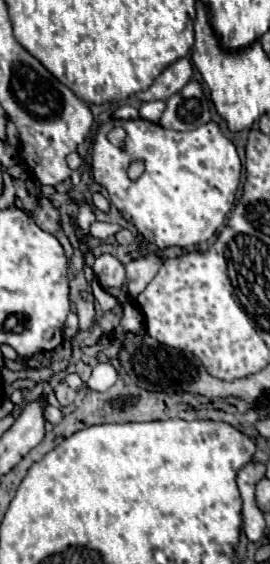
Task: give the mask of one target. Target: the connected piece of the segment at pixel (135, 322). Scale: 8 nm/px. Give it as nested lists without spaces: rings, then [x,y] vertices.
[[[135,306],[123,308],[123,318],[113,334],[117,340],[121,340],[125,332],[143,332],[143,318]]]

